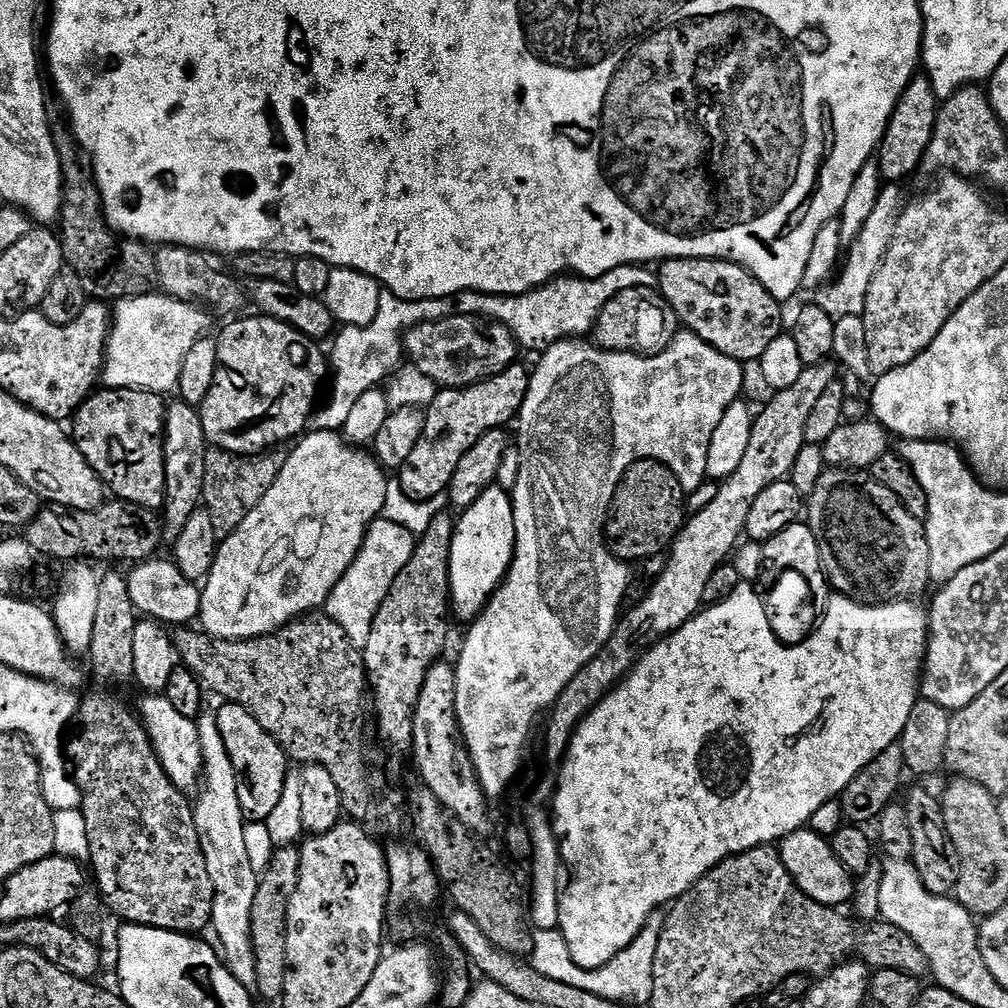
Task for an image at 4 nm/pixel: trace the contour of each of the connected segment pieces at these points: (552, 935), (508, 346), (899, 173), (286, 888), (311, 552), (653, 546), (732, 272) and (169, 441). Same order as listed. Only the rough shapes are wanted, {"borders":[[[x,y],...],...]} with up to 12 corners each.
{"borders":[[[663,911],[601,968],[579,968],[558,930],[537,931],[538,974],[590,994],[647,1005]],[[459,314],[404,334],[415,368],[465,388],[518,360],[506,325]],[[927,76],[902,90],[880,140],[880,176],[924,163],[938,98]],[[277,847],[250,910],[256,987],[279,1001],[300,849]],[[309,431],[223,537],[214,640],[323,609],[390,498],[375,455]],[[636,460],[604,524],[627,564],[663,555],[687,523],[687,493]],[[666,260],[687,331],[741,362],[782,334],[776,300],[731,260]],[[164,409],[164,540],[202,507],[210,445],[199,411]]]}

